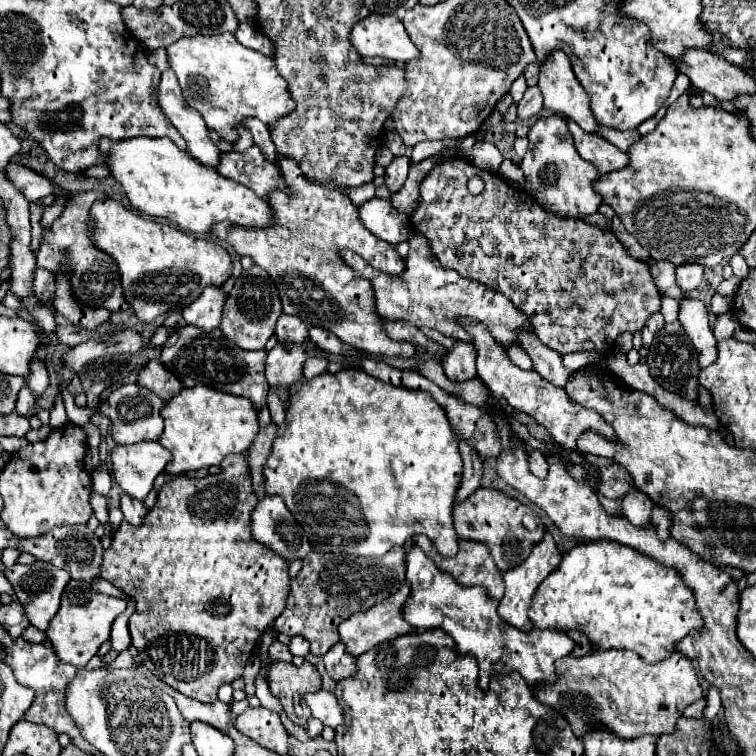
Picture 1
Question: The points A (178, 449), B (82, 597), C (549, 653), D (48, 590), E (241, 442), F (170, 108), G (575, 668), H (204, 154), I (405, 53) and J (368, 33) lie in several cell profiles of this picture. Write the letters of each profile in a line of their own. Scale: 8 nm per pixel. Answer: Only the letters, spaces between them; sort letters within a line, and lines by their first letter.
A E
B
C
D
F H
G
I J

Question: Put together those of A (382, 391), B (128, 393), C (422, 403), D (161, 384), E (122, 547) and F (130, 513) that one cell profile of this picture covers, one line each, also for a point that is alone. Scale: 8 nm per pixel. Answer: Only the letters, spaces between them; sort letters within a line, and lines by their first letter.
A C
B
D
E
F

